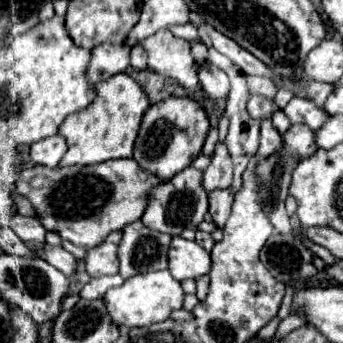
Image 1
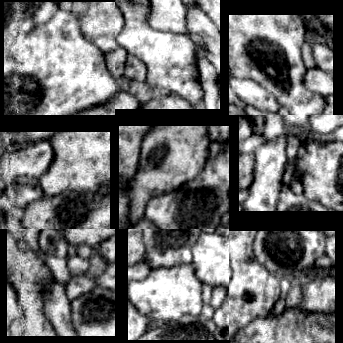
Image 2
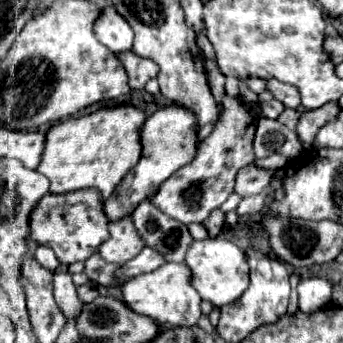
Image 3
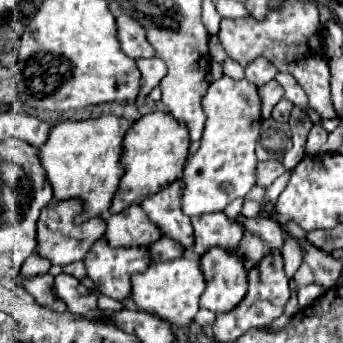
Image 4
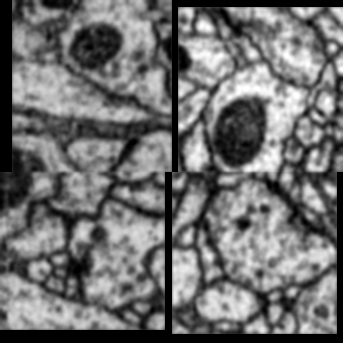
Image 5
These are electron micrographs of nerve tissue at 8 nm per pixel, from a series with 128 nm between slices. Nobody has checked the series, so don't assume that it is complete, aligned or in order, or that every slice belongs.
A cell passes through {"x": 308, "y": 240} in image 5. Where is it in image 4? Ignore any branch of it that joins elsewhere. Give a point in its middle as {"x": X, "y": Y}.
{"x": 254, "y": 248}

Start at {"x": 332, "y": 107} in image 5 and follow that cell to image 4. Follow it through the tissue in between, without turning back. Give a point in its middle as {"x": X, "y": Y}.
{"x": 292, "y": 88}

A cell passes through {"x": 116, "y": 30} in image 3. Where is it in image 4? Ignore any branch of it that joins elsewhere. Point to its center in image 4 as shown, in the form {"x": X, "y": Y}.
{"x": 132, "y": 39}

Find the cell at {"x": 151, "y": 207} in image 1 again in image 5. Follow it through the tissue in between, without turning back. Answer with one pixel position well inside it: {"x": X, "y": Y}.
{"x": 251, "y": 117}

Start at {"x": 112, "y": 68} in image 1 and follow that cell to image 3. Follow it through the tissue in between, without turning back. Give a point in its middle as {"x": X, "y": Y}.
{"x": 140, "y": 71}

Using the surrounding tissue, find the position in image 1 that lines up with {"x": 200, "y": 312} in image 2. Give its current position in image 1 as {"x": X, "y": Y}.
{"x": 186, "y": 315}

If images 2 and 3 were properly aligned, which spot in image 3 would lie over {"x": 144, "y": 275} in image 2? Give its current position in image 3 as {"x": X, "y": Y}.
{"x": 130, "y": 280}

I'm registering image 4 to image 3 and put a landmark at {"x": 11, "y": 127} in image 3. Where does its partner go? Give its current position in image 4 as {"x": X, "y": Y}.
{"x": 18, "y": 118}

